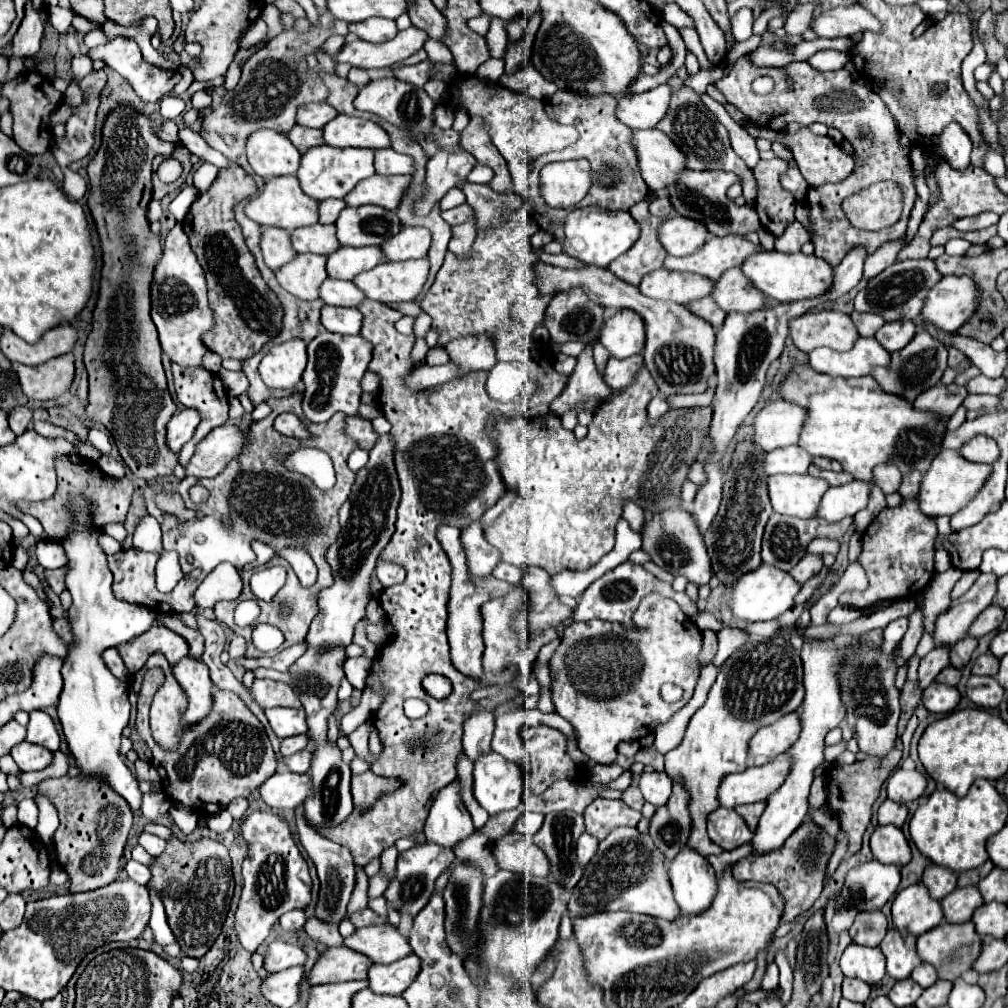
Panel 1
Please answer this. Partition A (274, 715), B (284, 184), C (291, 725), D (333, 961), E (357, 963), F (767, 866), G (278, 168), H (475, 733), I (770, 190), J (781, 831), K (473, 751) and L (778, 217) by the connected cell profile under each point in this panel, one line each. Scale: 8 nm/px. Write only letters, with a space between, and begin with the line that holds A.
A C
B
D E
F
G
H K
I L
J

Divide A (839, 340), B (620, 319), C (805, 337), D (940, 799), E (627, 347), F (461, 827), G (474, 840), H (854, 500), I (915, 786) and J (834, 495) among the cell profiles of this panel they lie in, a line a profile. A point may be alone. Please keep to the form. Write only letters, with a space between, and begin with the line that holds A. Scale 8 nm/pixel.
A C
B E
D
F
G
H J
I

